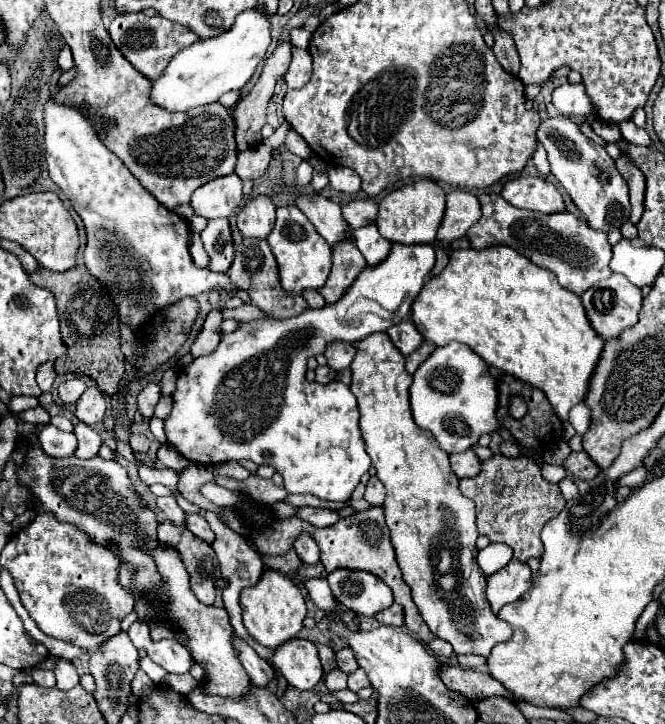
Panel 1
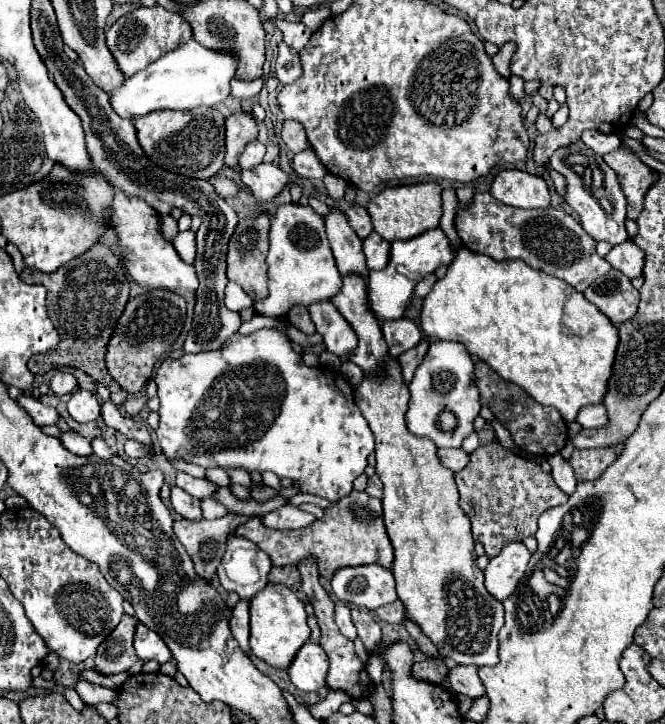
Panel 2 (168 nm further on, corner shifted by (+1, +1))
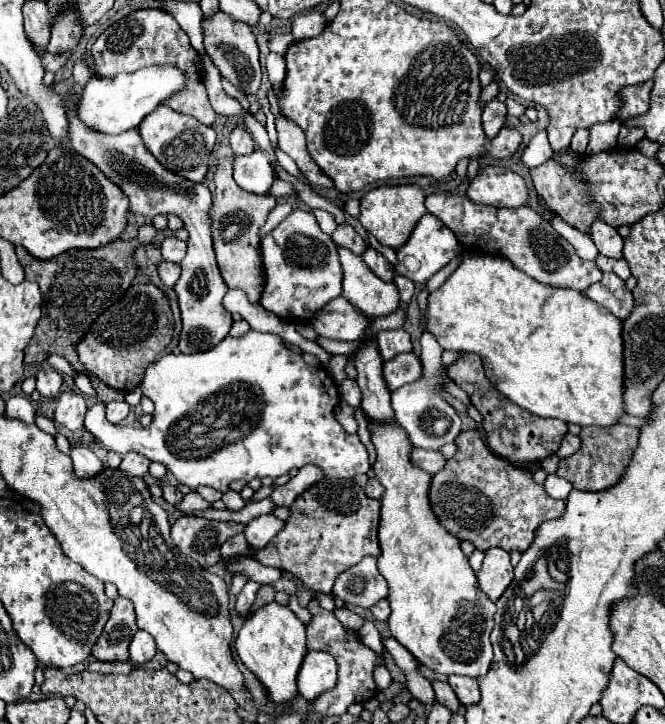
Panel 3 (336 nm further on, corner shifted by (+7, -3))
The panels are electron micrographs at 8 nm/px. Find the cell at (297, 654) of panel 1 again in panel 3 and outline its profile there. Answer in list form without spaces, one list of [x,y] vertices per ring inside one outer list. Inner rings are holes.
[[[308,652],[304,656],[304,662],[302,662],[302,666],[298,670],[298,678],[296,678],[298,694],[302,698],[306,698],[308,702],[312,702],[322,692],[334,688],[336,678],[338,678],[338,670],[336,670],[336,662],[330,654]]]

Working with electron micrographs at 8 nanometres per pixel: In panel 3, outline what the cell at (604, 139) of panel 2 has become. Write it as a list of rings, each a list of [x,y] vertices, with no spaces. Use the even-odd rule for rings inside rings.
[[[578,130],[578,132],[574,134],[574,138],[572,138],[570,148],[572,148],[574,152],[584,154],[584,152],[586,152],[586,146],[588,146],[588,130]]]

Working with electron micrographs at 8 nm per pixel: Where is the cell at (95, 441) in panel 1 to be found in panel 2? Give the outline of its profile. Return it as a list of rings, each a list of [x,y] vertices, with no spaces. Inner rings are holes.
[[[94,438],[94,440],[92,440],[92,450],[94,450],[94,454],[100,456],[100,458],[110,458],[110,456],[114,454],[114,450],[112,450],[102,438]]]

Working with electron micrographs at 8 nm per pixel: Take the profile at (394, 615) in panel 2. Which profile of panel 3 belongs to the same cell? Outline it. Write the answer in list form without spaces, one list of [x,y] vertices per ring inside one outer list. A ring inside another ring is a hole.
[[[380,600],[380,602],[374,604],[370,610],[372,610],[374,618],[380,620],[380,622],[386,622],[388,616],[390,616],[390,604],[388,604],[388,600]]]

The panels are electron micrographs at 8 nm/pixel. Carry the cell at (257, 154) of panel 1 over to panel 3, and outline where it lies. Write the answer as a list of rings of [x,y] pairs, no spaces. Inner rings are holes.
[[[234,128],[230,134],[230,146],[234,150],[234,156],[248,156],[254,152],[254,140],[246,128]]]

